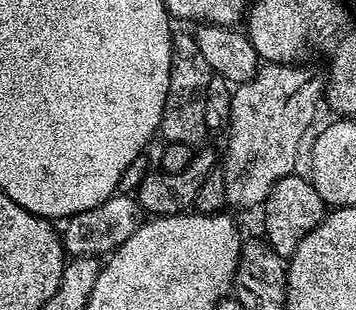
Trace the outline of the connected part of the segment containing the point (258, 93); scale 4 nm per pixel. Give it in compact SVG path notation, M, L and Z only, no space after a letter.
M264 63L249 81L238 85L231 94L231 118L229 133L231 141L227 144L227 157L222 157L221 171L225 178L225 194L228 205L239 208L258 209L265 201L269 190L281 178L296 171L295 155L303 144L303 135L315 120L315 107L321 104L321 80L311 76L307 68L295 64Z

